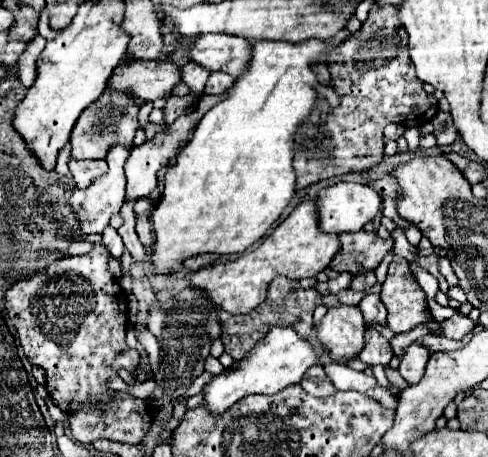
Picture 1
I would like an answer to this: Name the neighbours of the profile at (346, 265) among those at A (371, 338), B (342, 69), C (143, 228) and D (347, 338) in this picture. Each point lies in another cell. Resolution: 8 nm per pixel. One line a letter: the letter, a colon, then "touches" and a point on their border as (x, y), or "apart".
A: apart
B: apart
C: apart
D: apart

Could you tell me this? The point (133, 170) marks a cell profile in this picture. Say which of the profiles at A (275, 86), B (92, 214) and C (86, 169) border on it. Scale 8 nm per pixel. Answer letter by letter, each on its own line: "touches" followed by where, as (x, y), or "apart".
A: touches (205, 113)
B: touches (125, 174)
C: apart

